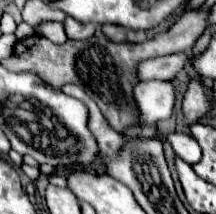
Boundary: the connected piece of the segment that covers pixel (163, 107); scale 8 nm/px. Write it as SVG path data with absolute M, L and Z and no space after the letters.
M146 80L134 88L134 96L144 124L152 126L160 120L170 118L172 108L176 104L176 86L174 82Z

